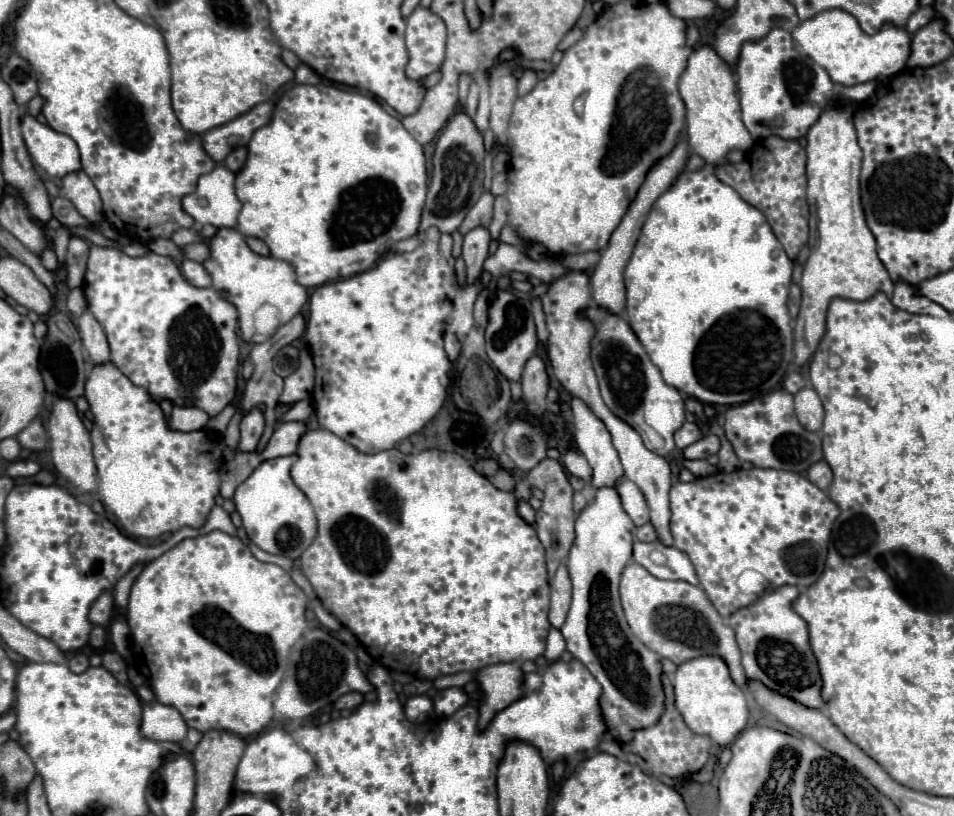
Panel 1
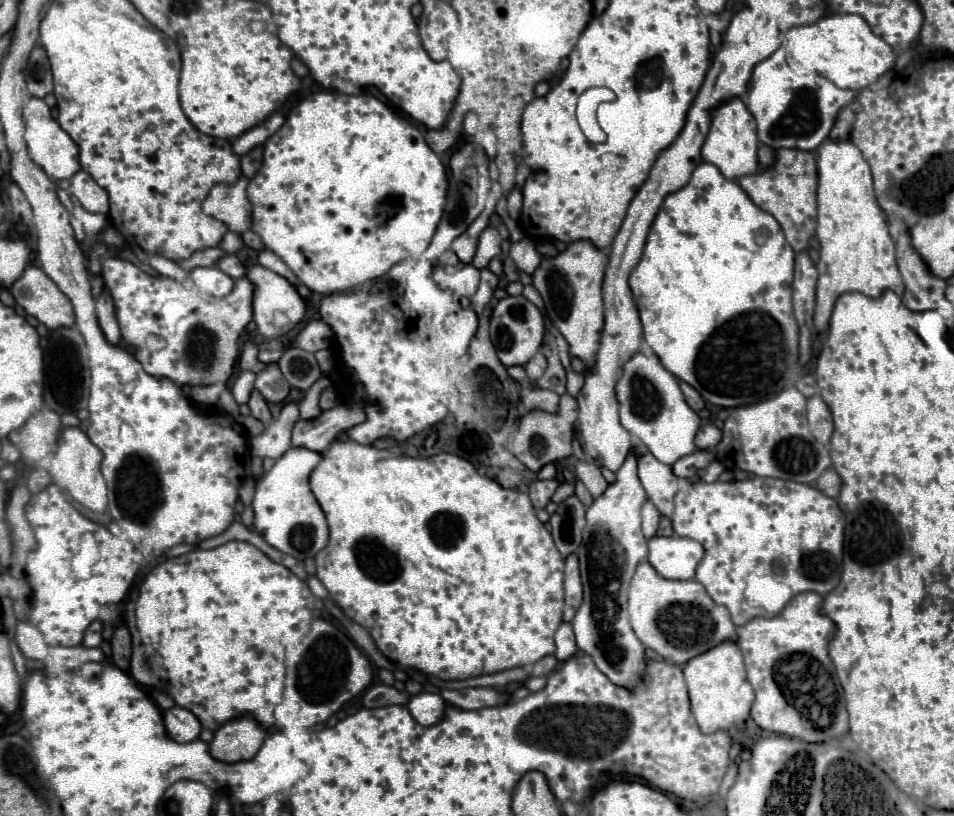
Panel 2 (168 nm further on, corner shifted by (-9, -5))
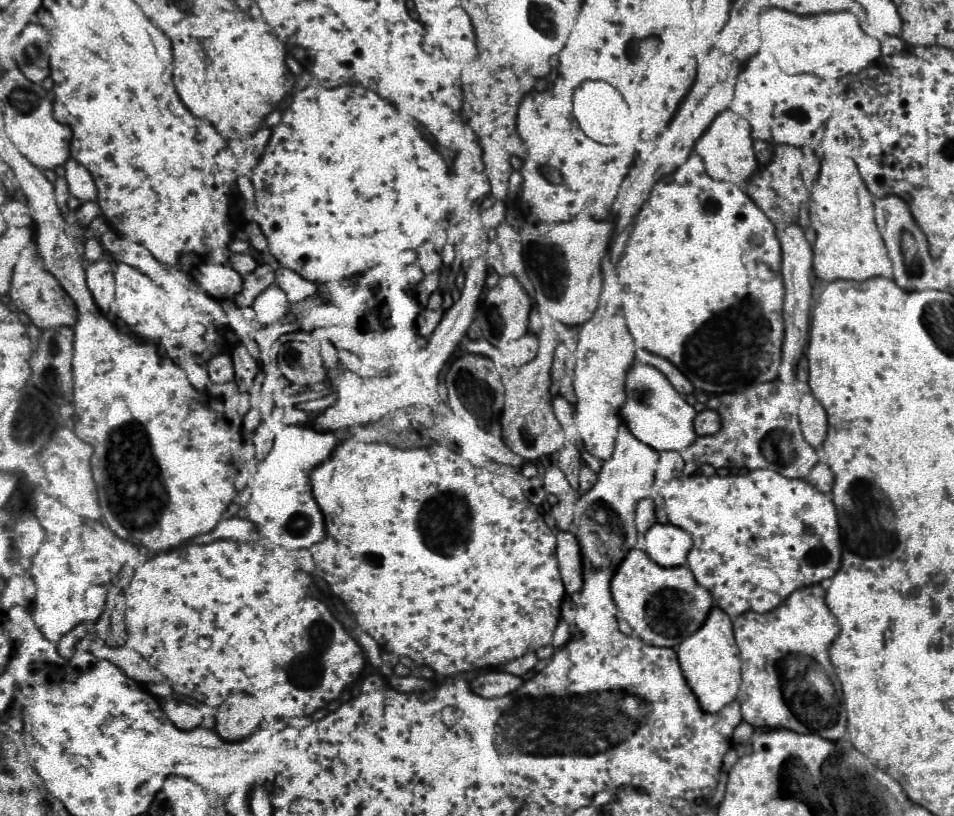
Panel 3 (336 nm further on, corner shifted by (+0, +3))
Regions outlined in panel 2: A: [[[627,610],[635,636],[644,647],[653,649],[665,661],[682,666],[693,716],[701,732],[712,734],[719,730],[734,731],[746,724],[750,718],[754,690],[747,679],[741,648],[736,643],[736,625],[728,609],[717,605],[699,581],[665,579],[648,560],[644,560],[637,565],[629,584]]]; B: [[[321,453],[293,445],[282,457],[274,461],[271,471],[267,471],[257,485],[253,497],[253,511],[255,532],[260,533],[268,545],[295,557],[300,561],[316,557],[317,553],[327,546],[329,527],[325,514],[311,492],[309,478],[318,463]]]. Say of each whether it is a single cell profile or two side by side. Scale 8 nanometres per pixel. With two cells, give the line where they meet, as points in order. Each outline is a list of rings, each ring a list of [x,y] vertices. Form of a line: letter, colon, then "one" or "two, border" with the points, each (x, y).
A: two, border (735, 641), (732, 639), (722, 640), (715, 646), (689, 658), (681, 665)
B: one

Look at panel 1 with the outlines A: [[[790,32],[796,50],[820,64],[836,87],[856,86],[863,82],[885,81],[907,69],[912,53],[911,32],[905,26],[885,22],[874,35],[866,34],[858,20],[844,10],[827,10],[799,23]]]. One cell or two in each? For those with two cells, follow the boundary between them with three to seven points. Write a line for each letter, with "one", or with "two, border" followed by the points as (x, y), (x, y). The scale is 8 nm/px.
A: one

